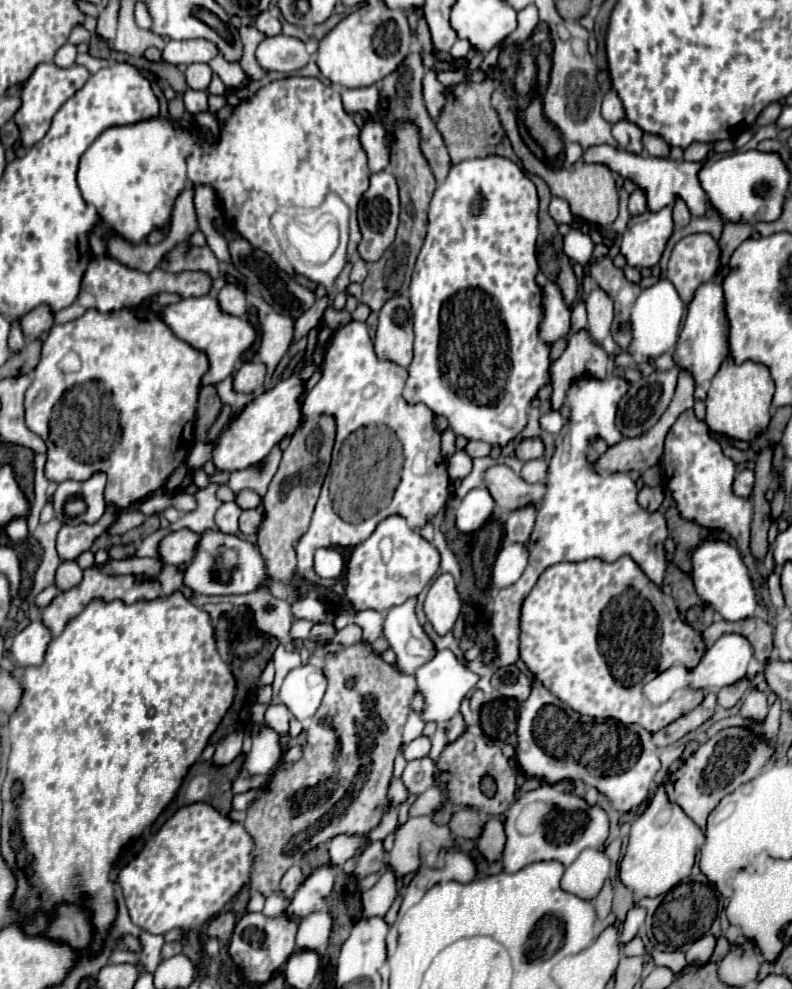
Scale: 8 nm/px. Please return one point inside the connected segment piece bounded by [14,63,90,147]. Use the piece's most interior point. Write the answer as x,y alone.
49,87

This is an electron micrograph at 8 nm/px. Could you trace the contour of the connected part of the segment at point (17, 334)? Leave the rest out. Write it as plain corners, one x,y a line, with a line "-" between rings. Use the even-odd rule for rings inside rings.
18,319
12,321
12,329
10,329
10,337
8,337
8,347
12,353
18,353
24,347
24,335
22,331
18,331

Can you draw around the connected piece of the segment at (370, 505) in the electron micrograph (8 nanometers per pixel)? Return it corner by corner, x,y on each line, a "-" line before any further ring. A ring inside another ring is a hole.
350,321
338,327
332,339
324,345
324,359
320,367
322,377
304,399
302,413
304,419
315,418
322,413
334,415
338,433
330,471
322,485
322,493
316,503
310,529
300,537
296,545
298,553
296,573
306,581
316,581
312,559
318,547
356,547
358,543
364,543
372,535
374,527
382,519
396,513
402,515
410,523
410,527
414,529
424,527
426,521
434,519
436,513
444,509
450,483
446,473
446,461
440,453
440,431
434,425
434,413
424,403
416,405
406,403
406,399
402,397
402,387
406,383
408,371
392,361
378,359
366,323

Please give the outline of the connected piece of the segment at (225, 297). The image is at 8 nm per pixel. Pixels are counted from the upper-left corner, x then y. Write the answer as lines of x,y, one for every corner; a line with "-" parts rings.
226,285
218,293
218,305
222,313
244,317
246,315
246,295
238,285

